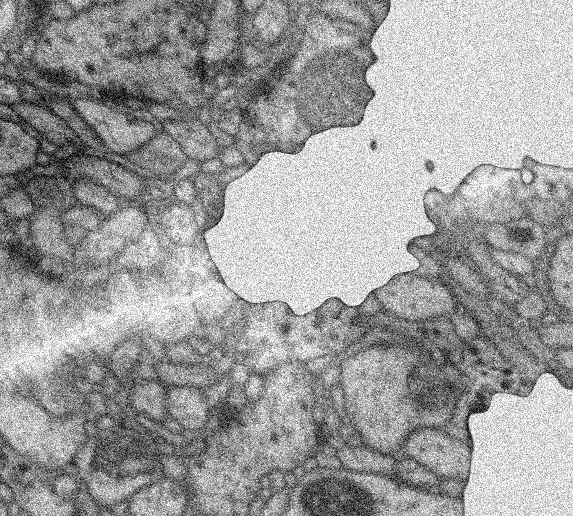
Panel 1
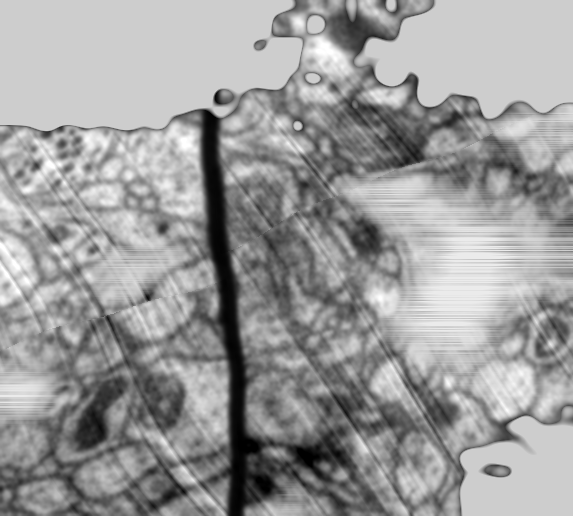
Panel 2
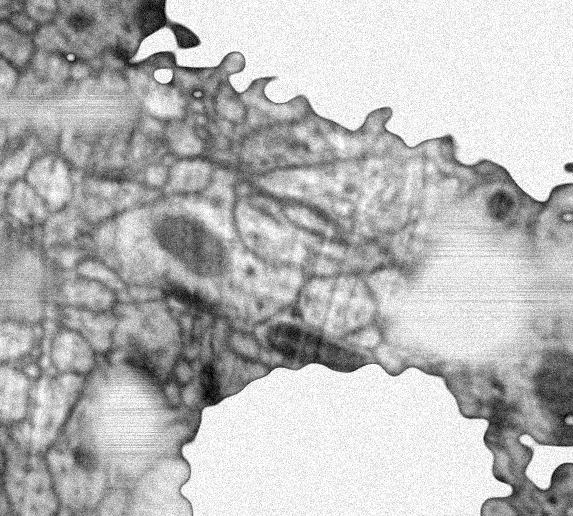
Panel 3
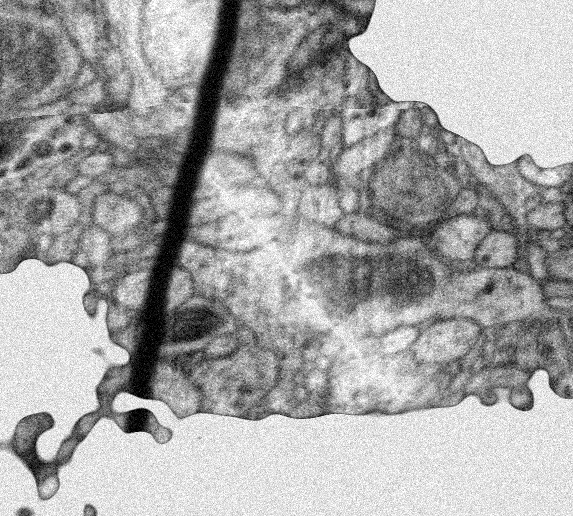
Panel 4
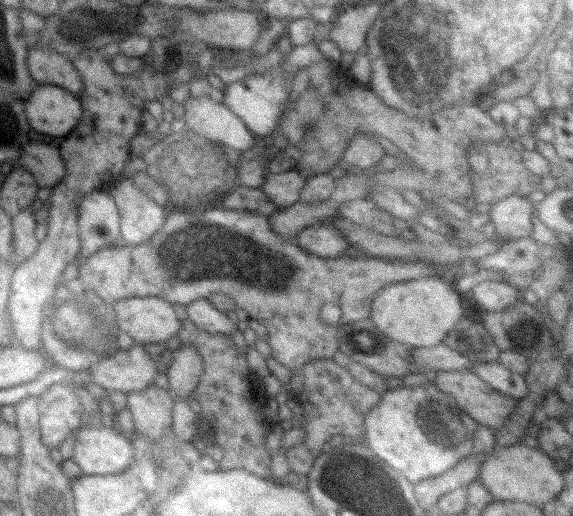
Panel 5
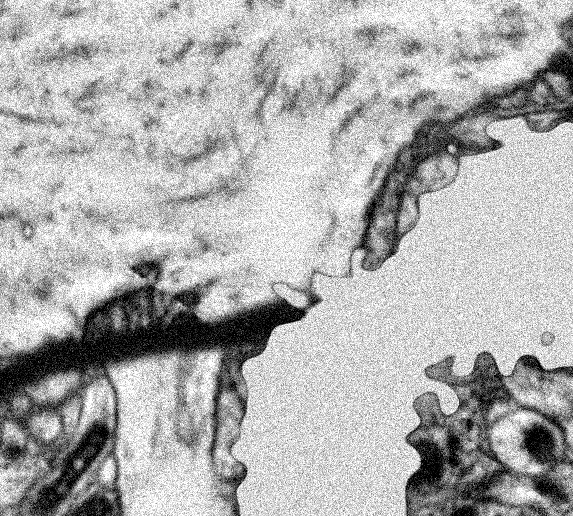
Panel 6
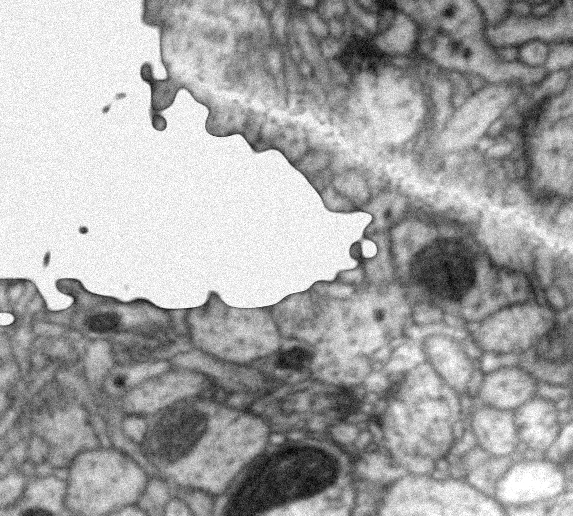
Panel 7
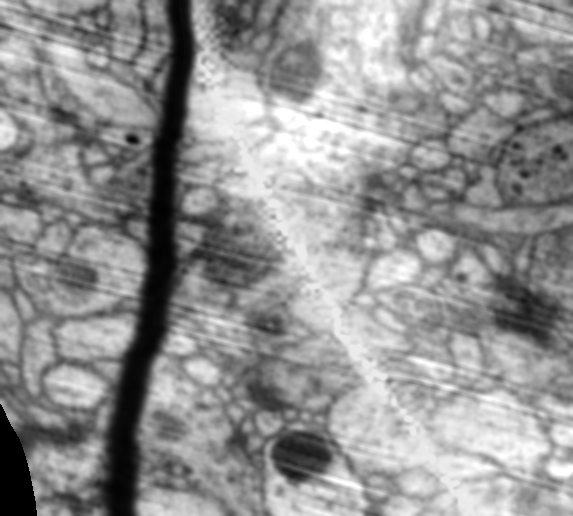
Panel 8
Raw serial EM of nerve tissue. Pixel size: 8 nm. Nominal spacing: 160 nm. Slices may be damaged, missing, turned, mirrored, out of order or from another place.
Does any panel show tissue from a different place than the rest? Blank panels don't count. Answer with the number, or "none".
6

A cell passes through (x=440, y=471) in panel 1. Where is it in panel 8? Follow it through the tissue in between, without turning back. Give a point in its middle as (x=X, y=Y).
(x=500, y=424)

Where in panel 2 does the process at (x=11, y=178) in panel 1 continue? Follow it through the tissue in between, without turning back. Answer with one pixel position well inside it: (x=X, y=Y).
(x=534, y=155)

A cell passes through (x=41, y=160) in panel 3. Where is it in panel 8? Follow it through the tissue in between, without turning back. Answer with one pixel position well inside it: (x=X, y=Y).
(x=106, y=266)

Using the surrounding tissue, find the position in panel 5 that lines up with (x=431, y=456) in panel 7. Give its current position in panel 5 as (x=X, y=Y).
(x=223, y=451)

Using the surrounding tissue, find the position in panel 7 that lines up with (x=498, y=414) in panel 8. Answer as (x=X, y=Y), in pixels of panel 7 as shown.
(x=94, y=476)

